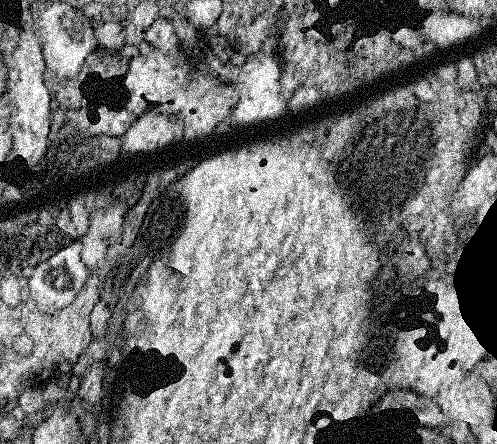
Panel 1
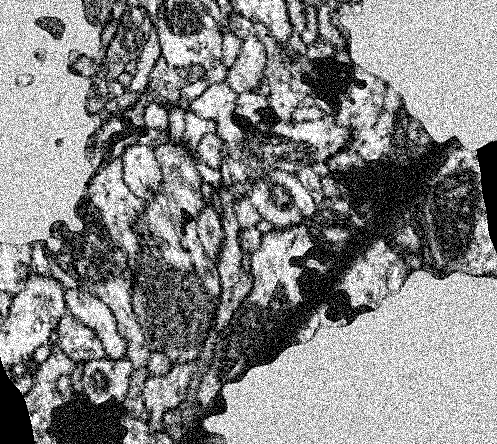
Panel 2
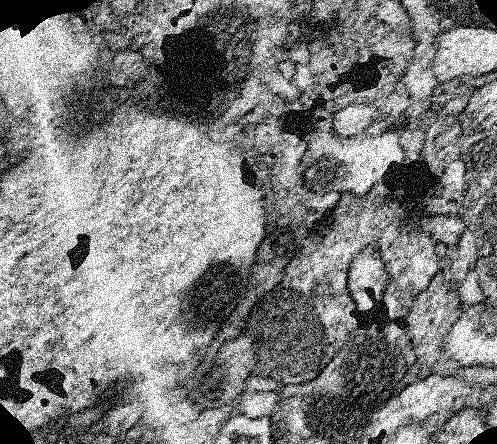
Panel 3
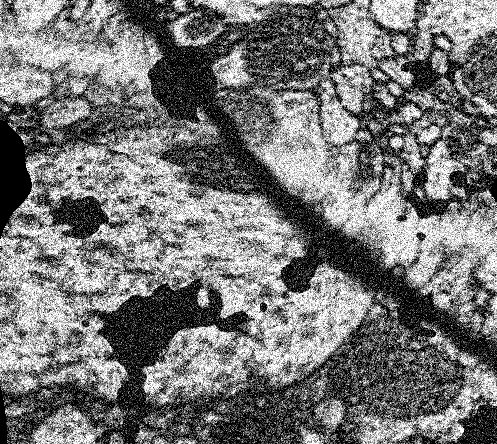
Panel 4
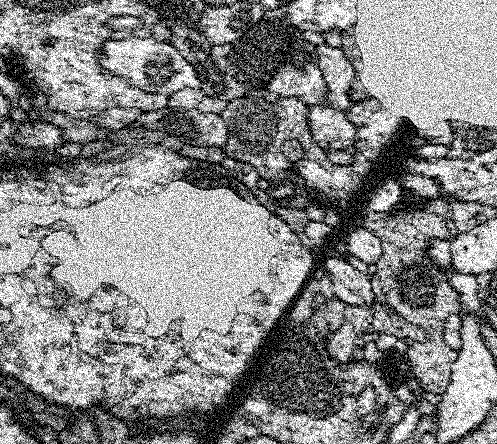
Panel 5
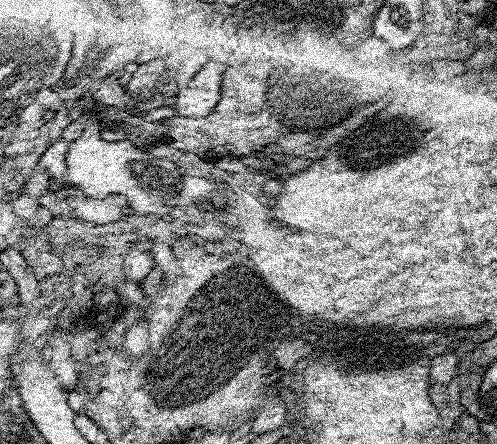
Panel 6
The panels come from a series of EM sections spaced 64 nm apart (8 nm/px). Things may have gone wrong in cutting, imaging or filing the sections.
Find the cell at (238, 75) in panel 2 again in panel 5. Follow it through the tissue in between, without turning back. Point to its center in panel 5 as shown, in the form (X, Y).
(366, 247)

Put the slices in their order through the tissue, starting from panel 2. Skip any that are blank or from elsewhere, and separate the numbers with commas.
2, 4, 6, 3, 1, 5

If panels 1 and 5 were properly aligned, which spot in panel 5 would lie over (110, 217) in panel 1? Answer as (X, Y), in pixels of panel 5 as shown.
(211, 132)

